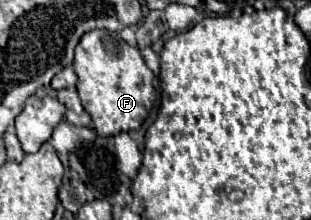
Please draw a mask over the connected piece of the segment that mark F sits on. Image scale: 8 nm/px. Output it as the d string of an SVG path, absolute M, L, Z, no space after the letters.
M107 29L87 31L75 47L73 67L79 77L79 99L85 111L91 115L93 129L99 135L107 137L141 127L155 103L155 89L153 73L145 65L137 47L127 45L119 33L111 33Z

